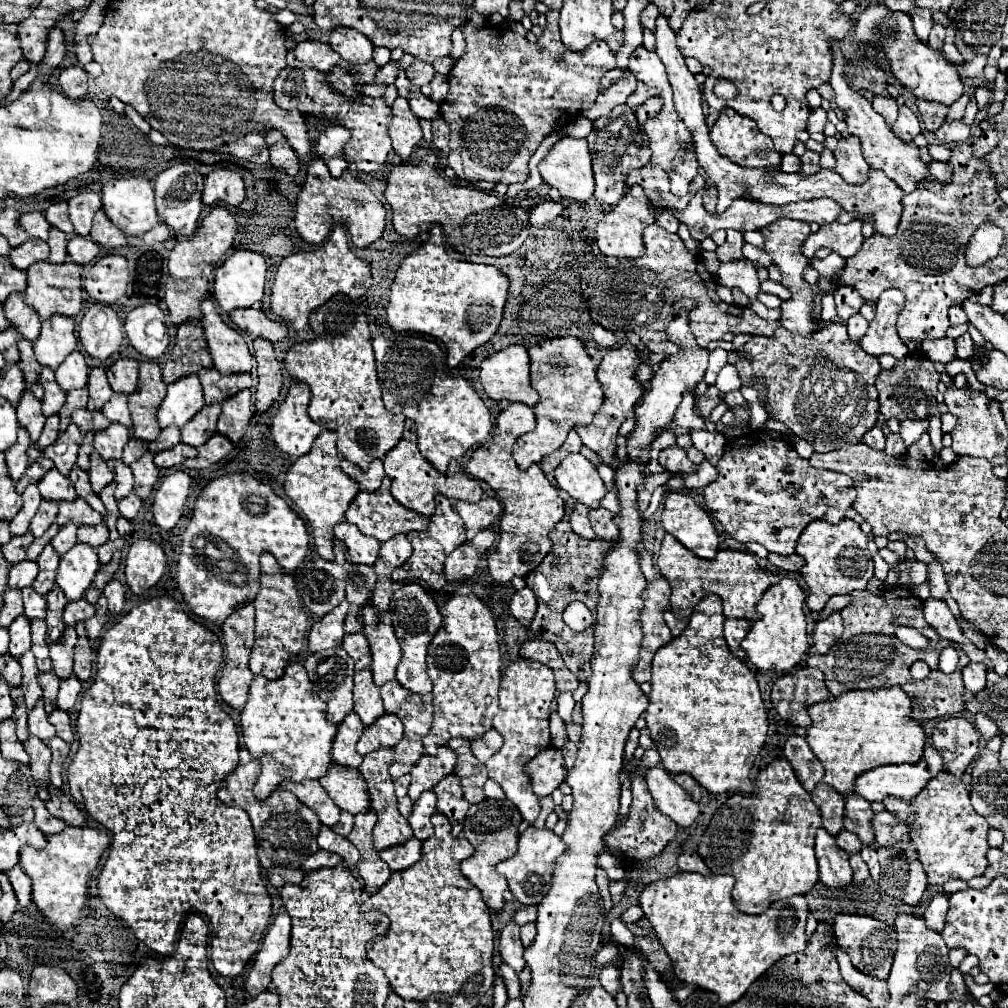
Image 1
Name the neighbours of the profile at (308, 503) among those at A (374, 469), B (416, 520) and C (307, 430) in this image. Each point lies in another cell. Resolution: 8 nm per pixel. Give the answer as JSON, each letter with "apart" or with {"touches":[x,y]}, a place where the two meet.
{"A":{"touches":[348,474]},"B":{"touches":[350,503]},"C":{"touches":[311,446]}}

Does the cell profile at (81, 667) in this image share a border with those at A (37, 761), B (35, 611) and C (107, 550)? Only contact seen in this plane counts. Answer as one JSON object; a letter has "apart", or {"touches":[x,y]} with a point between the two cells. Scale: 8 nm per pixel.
{"A":"apart","B":"apart","C":"apart"}

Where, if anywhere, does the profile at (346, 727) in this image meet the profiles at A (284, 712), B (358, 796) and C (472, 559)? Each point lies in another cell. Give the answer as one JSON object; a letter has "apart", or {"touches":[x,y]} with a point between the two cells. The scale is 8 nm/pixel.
{"A":{"touches":[332,744]},"B":{"touches":[344,765]},"C":"apart"}

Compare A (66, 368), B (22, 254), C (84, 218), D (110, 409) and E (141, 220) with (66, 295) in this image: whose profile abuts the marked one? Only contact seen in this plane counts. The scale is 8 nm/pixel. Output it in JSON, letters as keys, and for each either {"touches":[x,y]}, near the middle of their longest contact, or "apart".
{"A":"apart","B":{"touches":[36,262]},"C":"apart","D":"apart","E":"apart"}

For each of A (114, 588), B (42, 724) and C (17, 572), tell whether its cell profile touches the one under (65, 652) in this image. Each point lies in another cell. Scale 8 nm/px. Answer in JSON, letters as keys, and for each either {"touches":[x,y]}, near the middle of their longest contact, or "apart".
{"A":"apart","B":"apart","C":"apart"}

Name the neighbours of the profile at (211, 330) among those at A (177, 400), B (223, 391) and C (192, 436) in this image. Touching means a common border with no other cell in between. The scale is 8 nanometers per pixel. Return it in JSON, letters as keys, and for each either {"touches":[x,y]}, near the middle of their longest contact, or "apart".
{"A":"apart","B":{"touches":[230,373]},"C":"apart"}

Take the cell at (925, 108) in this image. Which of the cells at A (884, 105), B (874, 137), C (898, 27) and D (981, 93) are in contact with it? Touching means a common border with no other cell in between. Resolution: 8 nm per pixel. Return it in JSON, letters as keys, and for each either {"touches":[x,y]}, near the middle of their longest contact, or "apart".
{"A":"apart","B":"apart","C":{"touches":[933,100]},"D":"apart"}

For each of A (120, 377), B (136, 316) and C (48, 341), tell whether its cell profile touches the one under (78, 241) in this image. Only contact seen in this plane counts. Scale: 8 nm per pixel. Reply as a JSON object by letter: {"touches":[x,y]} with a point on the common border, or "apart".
{"A":"apart","B":"apart","C":"apart"}

